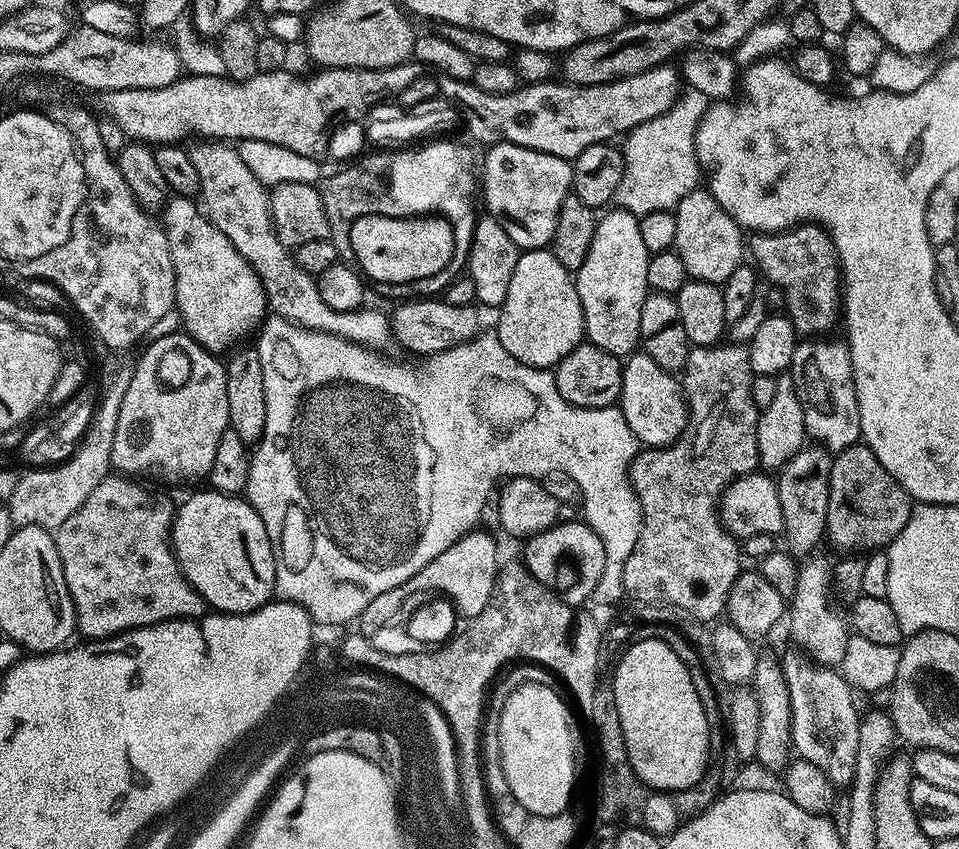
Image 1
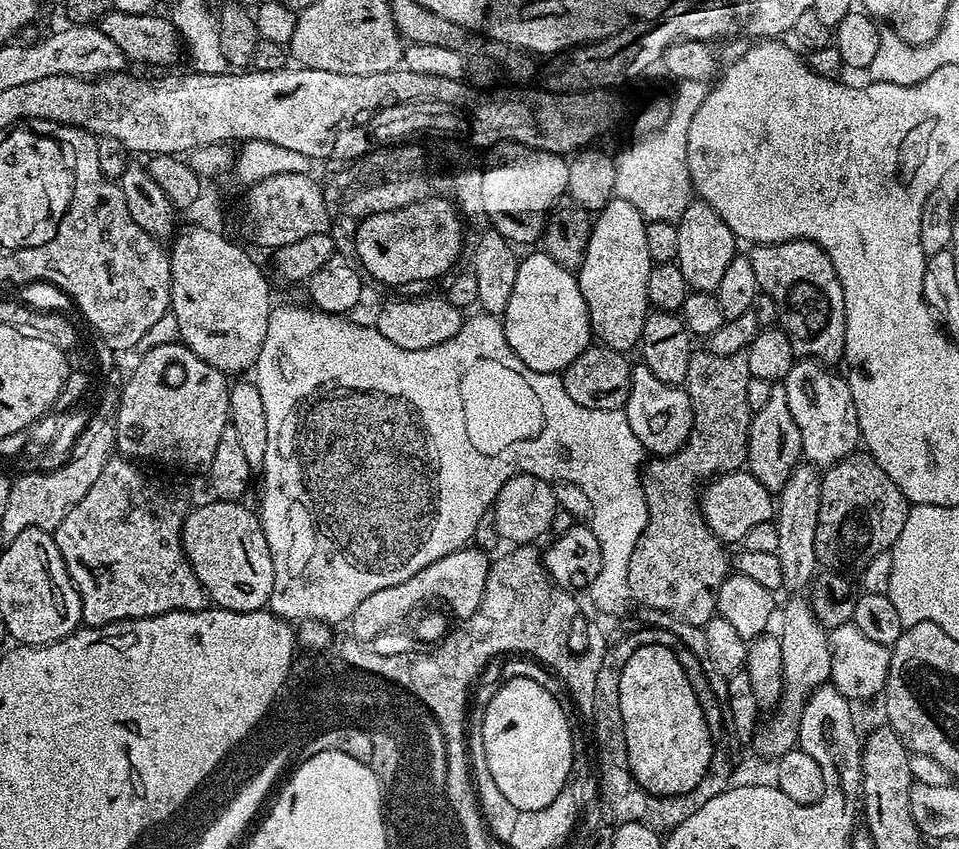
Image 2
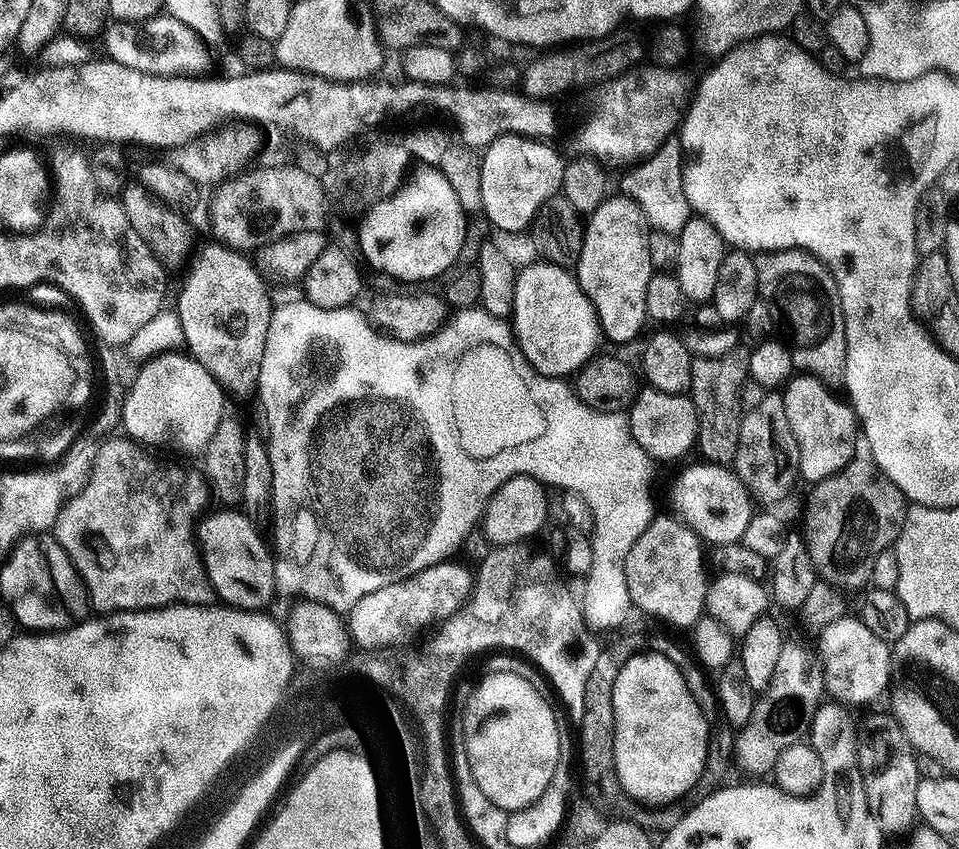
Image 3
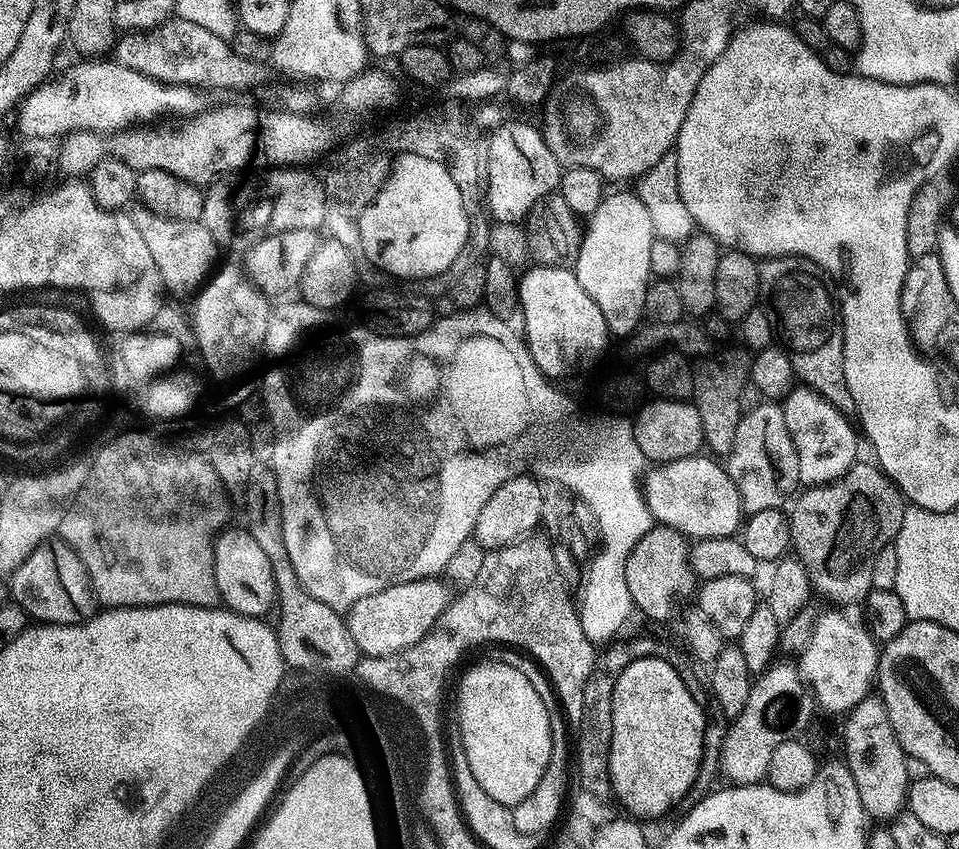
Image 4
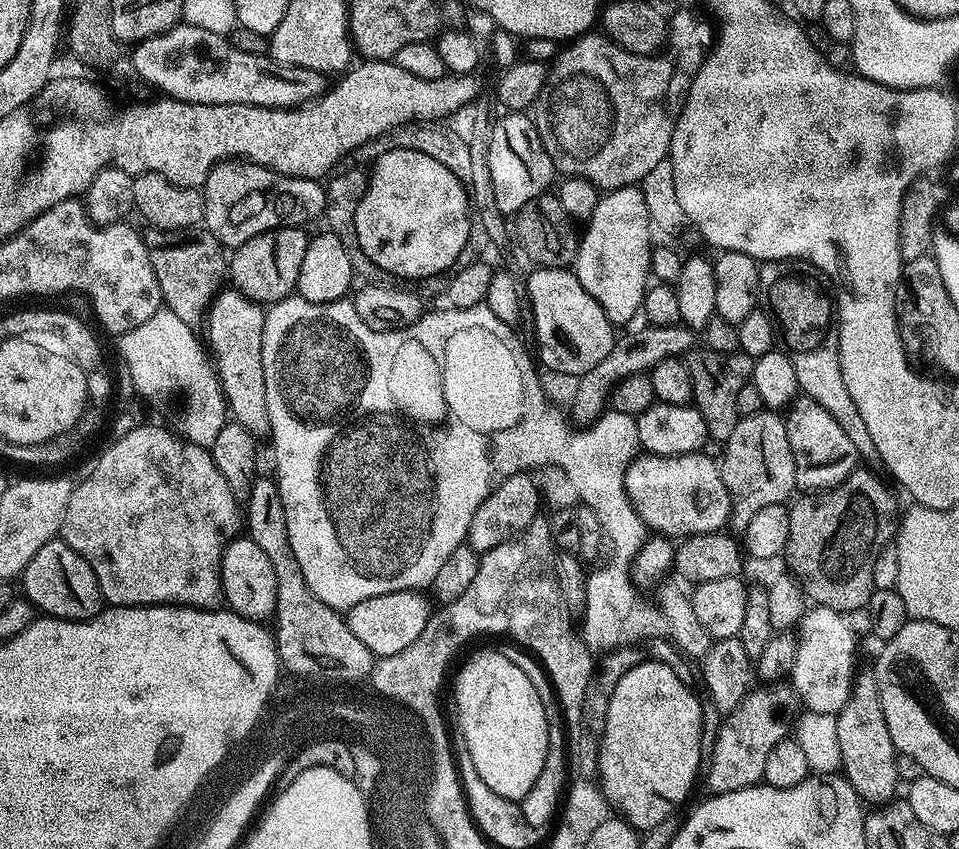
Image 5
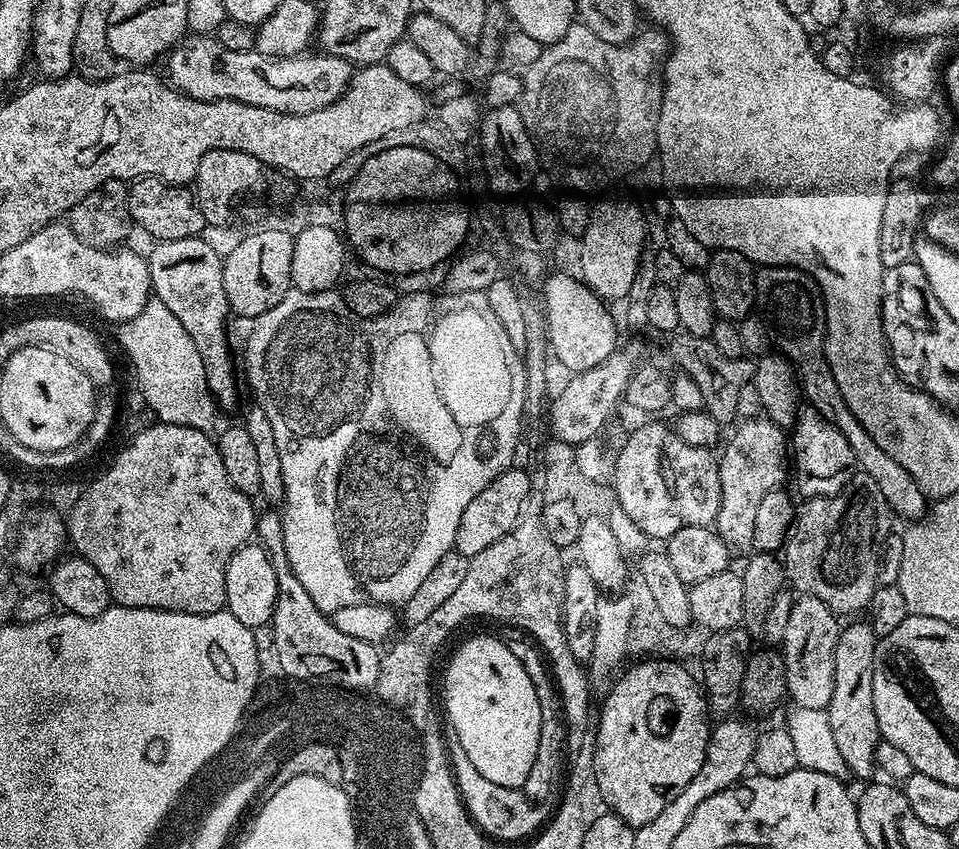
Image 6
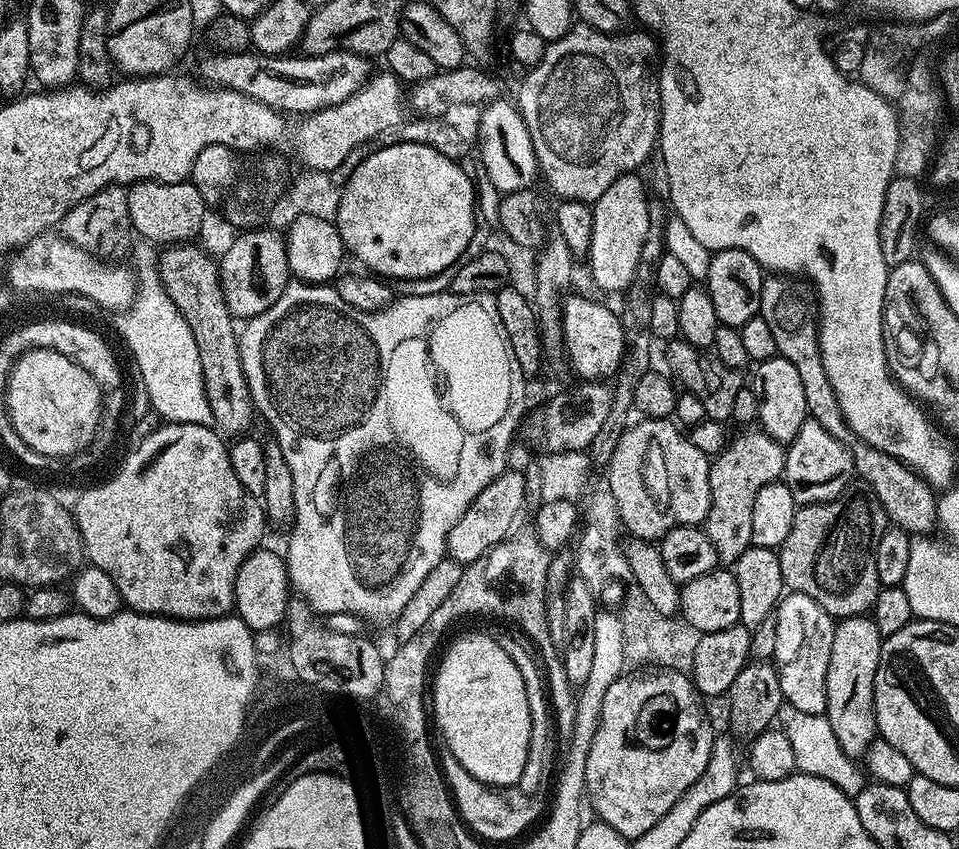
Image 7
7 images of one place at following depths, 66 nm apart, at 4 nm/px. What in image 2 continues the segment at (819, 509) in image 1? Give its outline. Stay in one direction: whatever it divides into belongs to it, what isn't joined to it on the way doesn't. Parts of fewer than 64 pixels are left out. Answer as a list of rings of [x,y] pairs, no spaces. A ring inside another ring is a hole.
[[[799,465],[787,479],[786,486],[780,489],[776,502],[776,525],[779,530],[779,566],[782,567],[783,589],[790,594],[809,587],[815,579],[818,561],[816,558],[816,532],[818,506],[821,500],[821,475],[809,465]]]

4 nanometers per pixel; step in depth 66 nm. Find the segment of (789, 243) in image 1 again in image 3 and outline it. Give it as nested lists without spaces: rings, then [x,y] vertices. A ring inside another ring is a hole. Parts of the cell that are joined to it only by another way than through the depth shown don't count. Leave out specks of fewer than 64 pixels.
[[[787,248],[781,252],[758,252],[754,256],[754,270],[758,270],[759,299],[772,305],[775,315],[784,319],[788,327],[787,339],[793,345],[804,344],[801,348],[792,348],[792,367],[797,373],[813,376],[833,390],[843,389],[846,374],[846,326],[840,305],[840,293],[836,290],[836,280],[831,270],[803,248]]]

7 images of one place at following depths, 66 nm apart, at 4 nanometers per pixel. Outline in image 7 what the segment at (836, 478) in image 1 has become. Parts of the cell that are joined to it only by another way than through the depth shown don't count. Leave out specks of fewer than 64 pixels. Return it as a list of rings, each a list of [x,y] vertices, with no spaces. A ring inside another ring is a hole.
[[[863,482],[849,484],[844,493],[841,496],[837,496],[835,500],[797,507],[794,514],[794,526],[790,526],[790,534],[787,536],[786,542],[782,542],[782,546],[778,549],[785,589],[801,592],[810,598],[814,598],[814,602],[818,602],[818,606],[822,606],[822,610],[826,610],[829,616],[833,618],[865,615],[871,609],[872,604],[876,600],[876,595],[878,595],[882,587],[878,578],[878,566],[876,565],[876,547],[888,527],[890,527],[890,521],[887,514],[882,510],[882,502],[878,502],[878,494],[874,494],[874,490],[870,490],[870,486]]]

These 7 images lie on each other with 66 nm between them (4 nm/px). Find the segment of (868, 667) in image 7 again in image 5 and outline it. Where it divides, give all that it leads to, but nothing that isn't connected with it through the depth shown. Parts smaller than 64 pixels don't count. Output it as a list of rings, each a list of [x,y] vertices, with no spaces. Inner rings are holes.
[[[872,670],[855,673],[848,700],[835,715],[838,722],[838,747],[842,749],[842,775],[852,784],[861,801],[887,802],[898,785],[896,774],[897,750],[892,745],[882,703],[879,701],[878,682]]]

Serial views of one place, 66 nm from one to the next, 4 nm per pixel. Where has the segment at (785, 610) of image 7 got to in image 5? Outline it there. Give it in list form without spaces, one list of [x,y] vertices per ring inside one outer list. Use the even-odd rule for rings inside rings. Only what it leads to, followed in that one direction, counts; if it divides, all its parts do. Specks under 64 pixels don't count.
[[[812,606],[805,611],[795,629],[796,657],[790,673],[790,684],[799,703],[804,704],[803,707],[809,712],[835,716],[848,700],[854,679],[852,651],[856,648],[856,636],[848,620],[849,617],[843,612]]]

